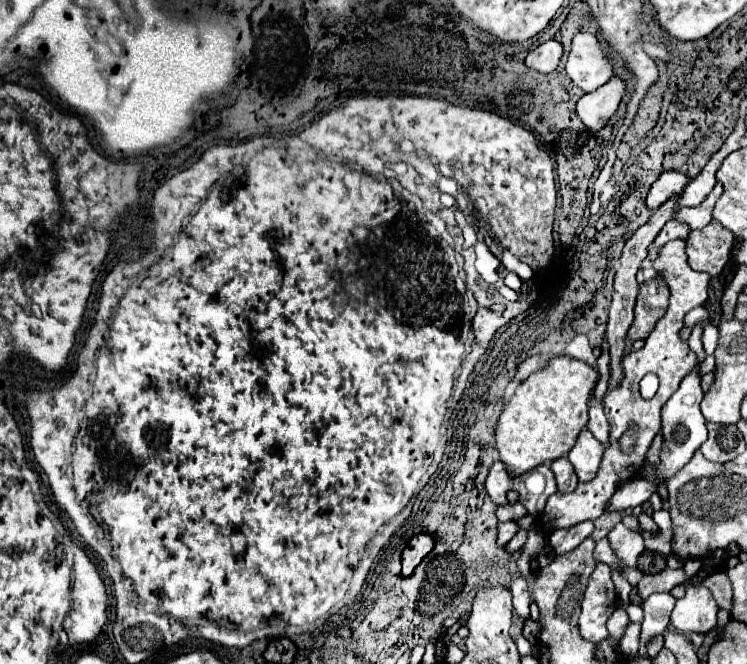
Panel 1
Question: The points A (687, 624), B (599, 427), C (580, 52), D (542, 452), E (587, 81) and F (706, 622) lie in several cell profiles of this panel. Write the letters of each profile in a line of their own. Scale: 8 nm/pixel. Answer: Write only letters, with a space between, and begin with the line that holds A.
A F
B
C E
D

